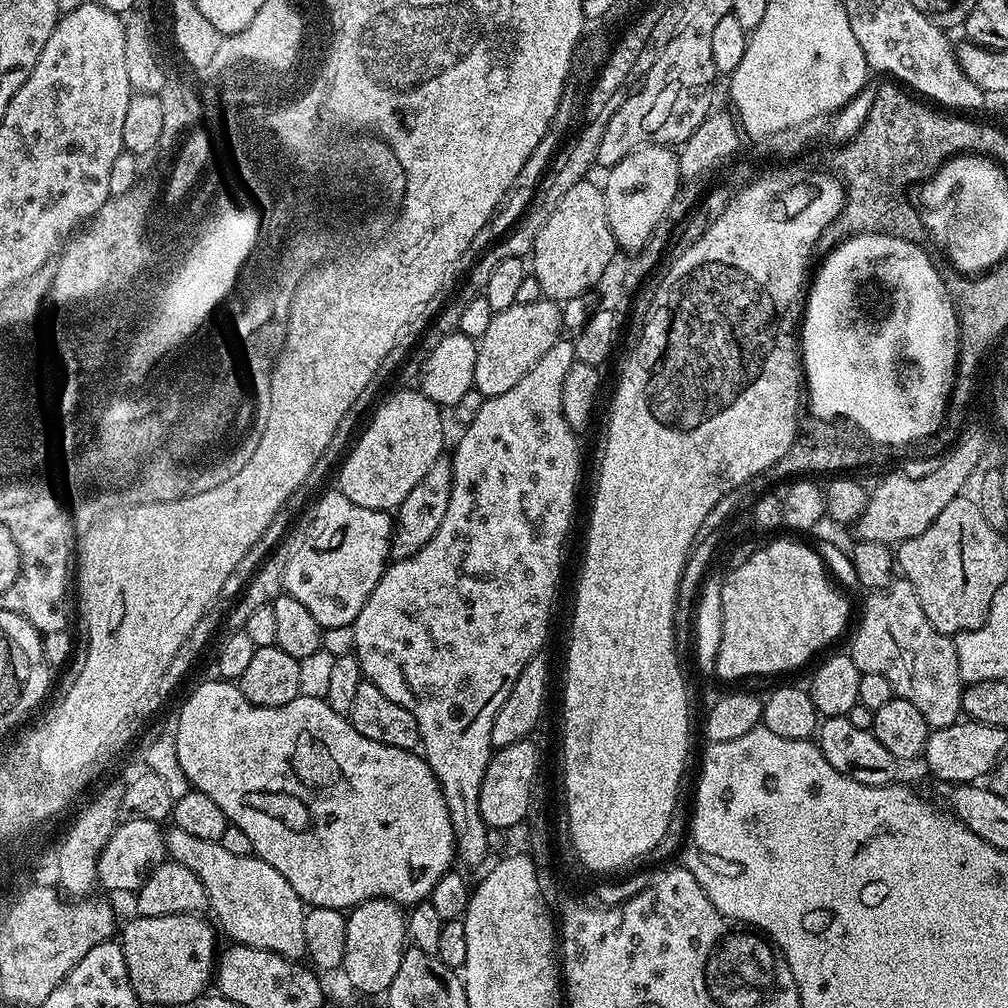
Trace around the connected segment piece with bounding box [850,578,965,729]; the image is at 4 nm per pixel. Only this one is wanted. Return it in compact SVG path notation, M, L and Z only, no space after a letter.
M893 579L887 588L873 591L869 596L872 597L864 604L850 649L852 661L860 673L882 674L899 699L918 706L929 729L957 723L962 716L960 703L965 685L958 674L955 639L934 630L908 580Z

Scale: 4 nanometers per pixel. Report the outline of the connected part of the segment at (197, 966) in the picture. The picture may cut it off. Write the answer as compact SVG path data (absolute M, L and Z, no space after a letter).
M187 912L186 914L170 914L169 916L137 915L123 928L118 936L120 949L124 951L124 961L132 989L145 1005L148 1004L180 1004L187 1006L191 1000L199 1000L205 995L207 986L214 976L214 965L218 959L216 948L217 929L211 919L203 920L203 915Z

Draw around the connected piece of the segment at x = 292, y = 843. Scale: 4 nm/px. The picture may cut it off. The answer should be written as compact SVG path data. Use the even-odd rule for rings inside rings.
M223 678L215 679L198 685L189 694L188 701L181 706L180 717L176 720L176 732L174 731L176 757L178 766L182 766L185 781L195 791L210 794L211 800L222 806L222 814L226 814L229 824L238 826L238 830L244 831L250 837L253 853L274 866L290 882L290 886L305 905L314 908L351 910L367 900L392 900L401 906L427 901L442 874L446 874L453 867L452 859L455 861L458 855L456 834L452 829L444 791L423 755L407 748L386 746L382 742L374 742L374 738L366 738L366 734L358 734L352 721L347 716L338 715L329 706L327 699L298 695L285 705L267 708L248 701L235 683Z

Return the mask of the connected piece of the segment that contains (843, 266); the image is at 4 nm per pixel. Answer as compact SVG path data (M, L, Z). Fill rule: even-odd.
M876 232L850 236L842 244L836 245L827 253L820 273L810 284L806 296L806 307L802 312L802 376L807 380L856 380L856 410L846 412L842 417L859 420L864 428L872 431L879 440L897 441L908 440L915 445L927 436L932 436L946 420L948 402L952 395L952 385L958 375L960 358L960 323L956 317L956 306L951 292L946 290L943 279L937 268L937 261L932 261L924 253L925 249L919 244L911 244L902 238L880 236Z

